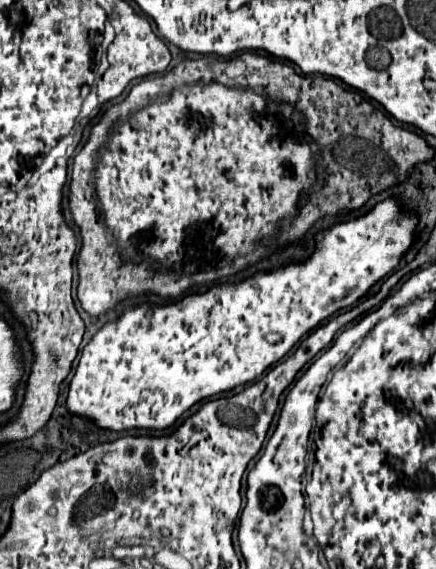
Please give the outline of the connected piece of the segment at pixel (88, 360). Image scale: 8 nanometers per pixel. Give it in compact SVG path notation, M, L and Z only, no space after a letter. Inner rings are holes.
M386 199L382 203L378 203L370 213L358 217L358 219L350 219L346 223L338 223L332 229L320 233L316 237L316 251L312 253L312 257L306 263L298 263L298 265L286 265L280 269L274 269L270 273L260 273L256 275L256 279L244 281L240 285L220 285L220 287L212 287L210 291L206 291L204 295L190 295L182 301L176 303L168 303L168 305L138 305L138 307L130 307L122 313L122 317L114 323L104 325L94 337L92 341L84 347L80 363L76 367L76 373L72 377L70 383L70 393L68 393L68 409L70 413L76 415L86 415L88 419L92 419L98 427L102 429L112 429L112 431L122 431L122 429L134 429L134 427L142 427L142 429L166 429L170 427L186 409L190 409L194 403L198 403L204 397L216 395L216 393L224 393L230 391L238 385L246 385L252 379L260 377L272 363L280 361L294 345L296 341L306 335L310 329L314 329L322 319L330 317L332 313L336 313L338 309L346 309L352 307L360 297L366 295L366 291L384 275L388 275L390 271L394 271L394 267L398 265L398 261L402 259L402 255L408 251L408 247L412 245L416 235L416 213L402 213L398 209L398 203L394 199ZM268 333L276 333L280 335L278 343L270 343L266 339Z

